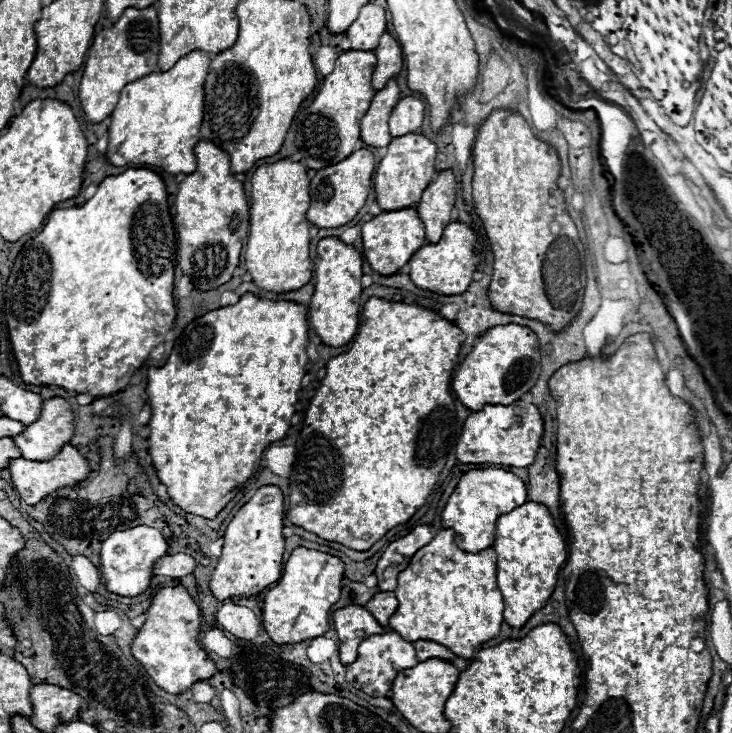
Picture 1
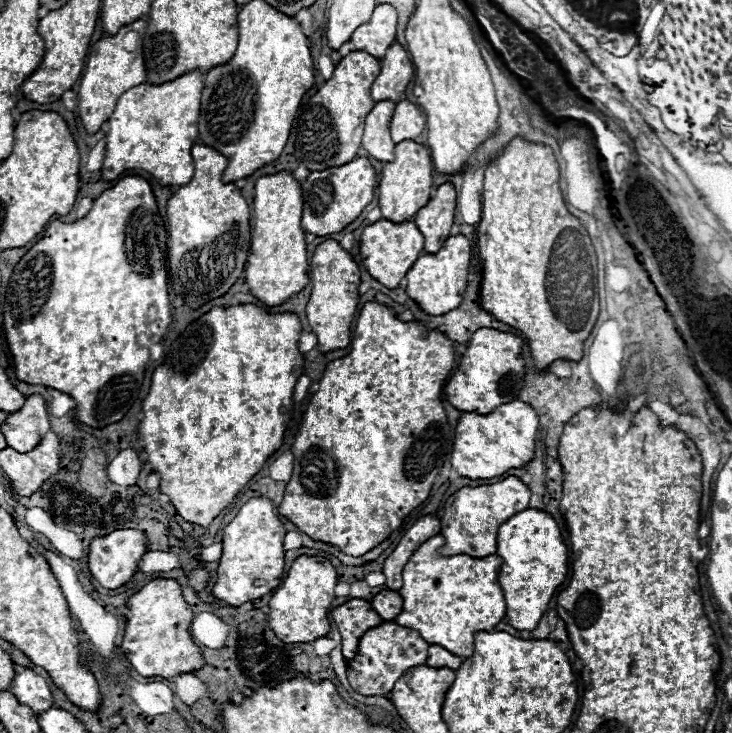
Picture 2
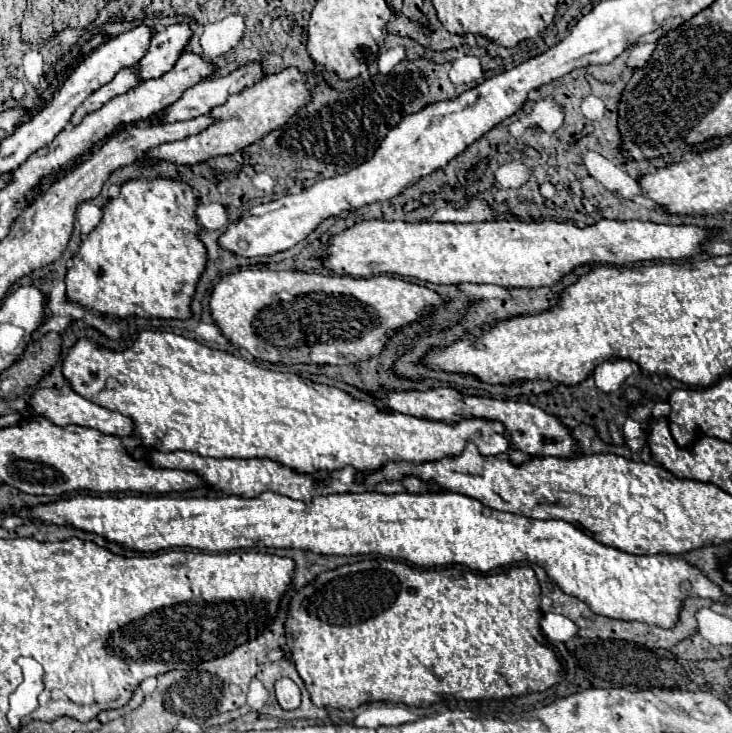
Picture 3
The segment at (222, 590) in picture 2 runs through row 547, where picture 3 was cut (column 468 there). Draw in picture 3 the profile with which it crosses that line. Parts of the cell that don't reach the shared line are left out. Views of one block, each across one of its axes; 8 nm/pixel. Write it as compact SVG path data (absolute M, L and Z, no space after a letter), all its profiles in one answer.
M366 220L332 236L320 250L322 266L338 276L368 278L378 274L410 276L432 284L498 284L504 288L538 288L552 286L558 278L582 264L614 264L628 266L646 260L682 260L700 252L706 240L706 230L698 226L666 226L640 220L600 220L594 226L578 228L560 222L520 222L520 220L492 220L470 224L438 224L438 222L384 222Z

